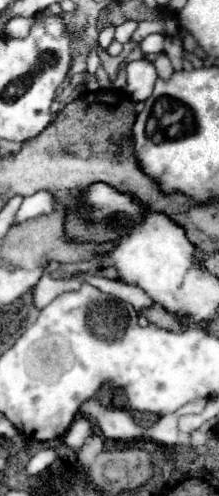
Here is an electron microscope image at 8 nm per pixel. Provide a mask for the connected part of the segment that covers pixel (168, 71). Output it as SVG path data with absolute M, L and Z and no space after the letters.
M158 54L158 58L156 58L156 62L154 62L154 66L156 66L156 72L158 72L158 76L160 78L170 78L172 76L172 72L174 72L174 68L172 68L172 64L170 64L170 60L168 60L168 56L166 54Z

